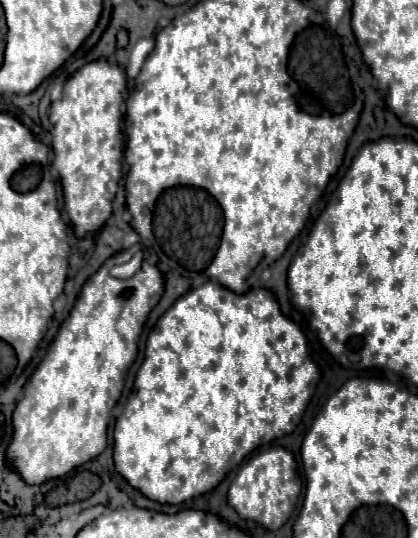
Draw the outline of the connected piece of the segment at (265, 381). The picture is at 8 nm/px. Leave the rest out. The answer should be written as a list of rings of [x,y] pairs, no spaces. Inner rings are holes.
[[[208,281],[202,287],[196,287],[192,291],[188,291],[186,295],[182,295],[156,323],[156,327],[152,329],[148,341],[146,341],[146,359],[136,375],[134,381],[134,389],[132,395],[128,397],[128,403],[122,411],[122,415],[116,421],[114,427],[114,463],[118,473],[138,491],[142,491],[148,499],[154,499],[158,503],[172,503],[178,505],[186,499],[198,497],[206,491],[212,491],[224,477],[228,471],[232,471],[236,465],[240,465],[246,455],[250,455],[252,451],[256,451],[262,445],[272,443],[274,439],[286,435],[288,431],[294,431],[296,425],[300,423],[306,405],[310,401],[310,385],[312,385],[312,393],[320,381],[320,369],[318,365],[312,361],[310,353],[306,351],[306,335],[300,329],[300,325],[296,325],[294,321],[286,319],[280,311],[280,305],[274,297],[274,293],[270,289],[258,287],[258,291],[248,291],[244,295],[232,293],[230,289],[224,289],[220,283],[216,281]]]

